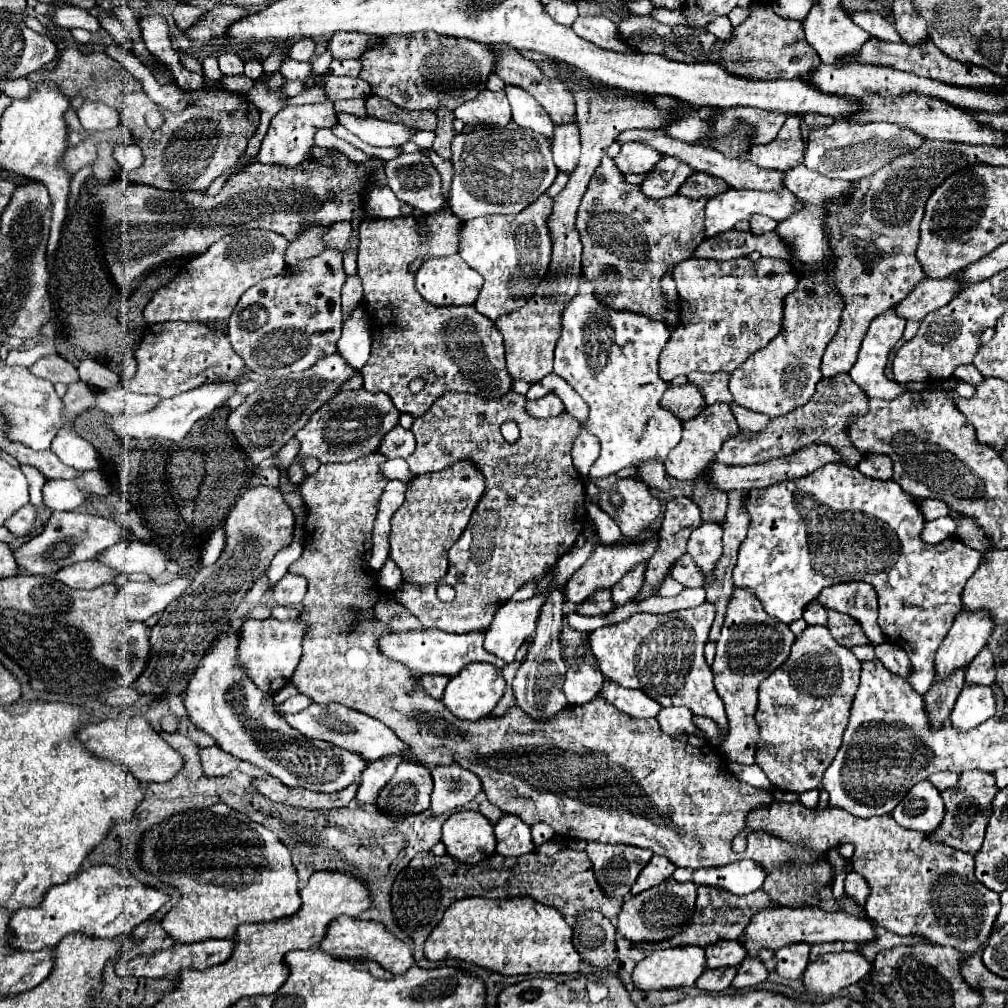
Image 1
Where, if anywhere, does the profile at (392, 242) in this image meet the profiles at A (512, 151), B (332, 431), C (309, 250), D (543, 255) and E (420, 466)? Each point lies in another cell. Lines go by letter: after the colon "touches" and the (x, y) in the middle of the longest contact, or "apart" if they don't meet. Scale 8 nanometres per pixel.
A: touches (453, 212)
B: touches (387, 395)
C: apart
D: touches (482, 315)
E: touches (439, 396)

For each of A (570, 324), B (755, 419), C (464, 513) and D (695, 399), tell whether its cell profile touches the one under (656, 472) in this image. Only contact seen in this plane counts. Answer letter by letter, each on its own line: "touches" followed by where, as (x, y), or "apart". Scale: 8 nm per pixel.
A: touches (649, 460)
B: apart
C: apart
D: apart

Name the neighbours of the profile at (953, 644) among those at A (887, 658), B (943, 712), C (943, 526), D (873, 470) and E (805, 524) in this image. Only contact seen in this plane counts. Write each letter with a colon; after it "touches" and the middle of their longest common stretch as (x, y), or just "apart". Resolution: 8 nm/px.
A: apart
B: touches (951, 674)
C: apart
D: apart
E: touches (941, 643)

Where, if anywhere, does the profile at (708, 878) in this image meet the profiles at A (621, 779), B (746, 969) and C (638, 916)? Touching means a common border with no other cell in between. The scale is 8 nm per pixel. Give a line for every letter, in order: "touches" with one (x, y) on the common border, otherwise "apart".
A: touches (730, 863)
B: apart
C: touches (684, 881)

